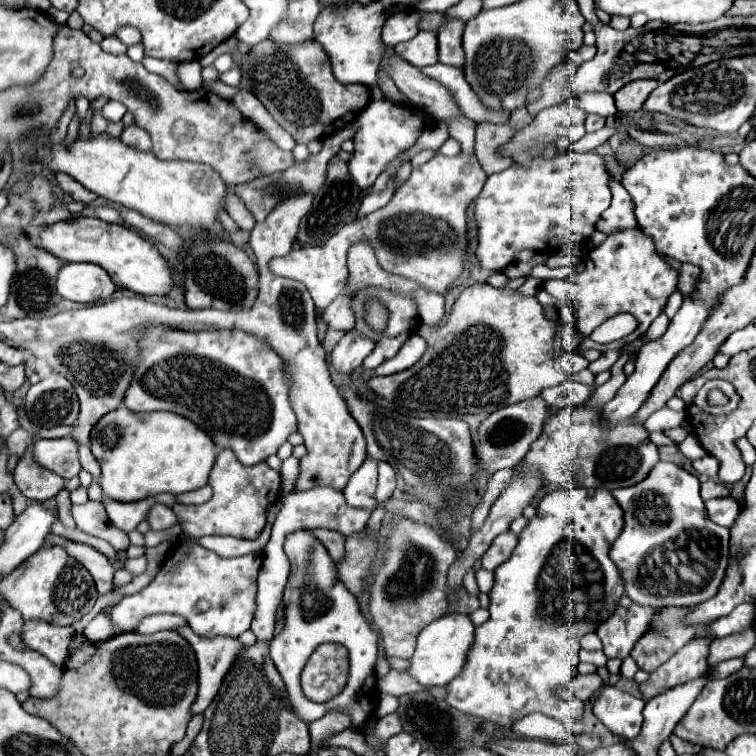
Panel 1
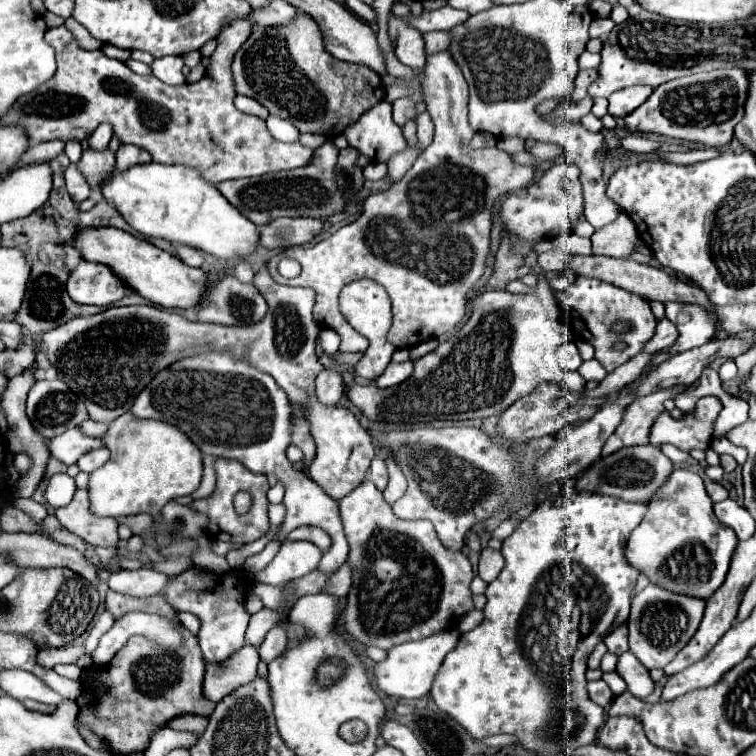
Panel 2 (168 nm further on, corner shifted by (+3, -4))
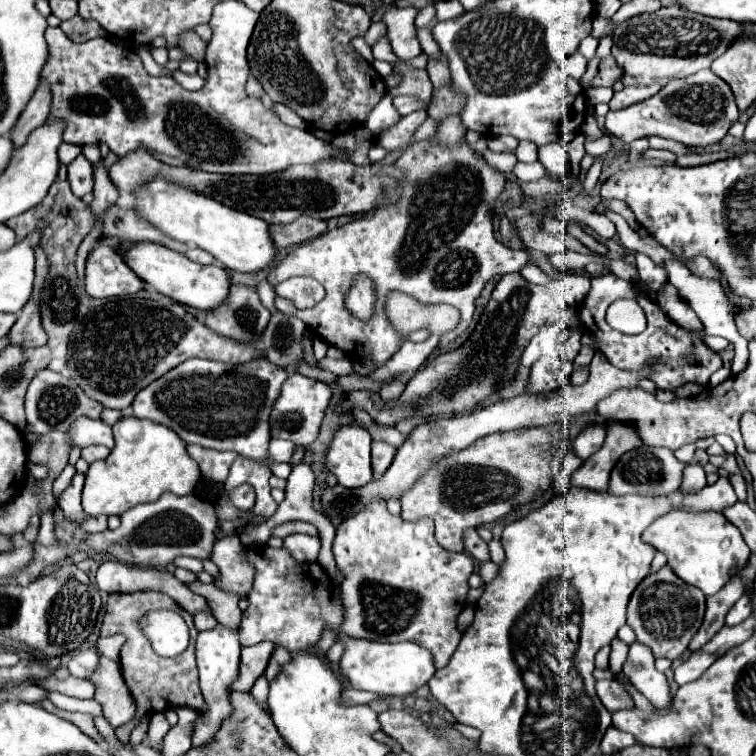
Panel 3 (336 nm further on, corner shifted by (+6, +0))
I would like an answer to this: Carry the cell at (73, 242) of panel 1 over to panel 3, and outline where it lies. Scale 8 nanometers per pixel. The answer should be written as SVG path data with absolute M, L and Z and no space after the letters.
M140 242L134 244L128 250L120 250L124 260L128 262L128 266L152 288L156 288L160 294L198 308L198 310L214 310L218 308L222 302L226 302L228 292L230 292L230 274L226 268L220 266L204 266L198 262L188 260L184 254L174 252L166 246L160 244L152 244L152 242Z

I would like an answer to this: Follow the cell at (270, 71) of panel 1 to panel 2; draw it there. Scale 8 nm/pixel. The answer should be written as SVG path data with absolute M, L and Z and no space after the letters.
M297 14L293 26L273 30L255 28L235 54L233 80L237 94L255 98L271 114L291 120L303 134L313 132L327 138L339 136L345 126L357 122L369 106L375 106L385 96L381 78L377 80L373 70L345 64L325 50L317 22L305 14Z

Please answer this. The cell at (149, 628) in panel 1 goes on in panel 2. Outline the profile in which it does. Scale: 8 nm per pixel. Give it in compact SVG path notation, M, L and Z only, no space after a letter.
M183 612L183 614L179 614L179 622L181 622L181 626L183 626L183 628L187 628L191 634L197 634L197 632L199 632L201 622L199 622L199 618L197 618L197 616Z

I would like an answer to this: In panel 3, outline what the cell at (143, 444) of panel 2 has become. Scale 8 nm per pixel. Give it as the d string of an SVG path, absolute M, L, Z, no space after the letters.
M123 415L114 424L114 440L116 446L110 456L90 464L86 472L82 506L88 516L120 516L136 504L156 502L164 492L186 496L192 494L200 482L198 464L188 456L186 444L166 426Z

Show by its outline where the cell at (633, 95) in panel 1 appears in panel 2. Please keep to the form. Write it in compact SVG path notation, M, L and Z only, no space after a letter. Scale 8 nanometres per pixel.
M631 86L625 90L617 90L617 94L609 96L609 114L613 118L625 118L635 108L639 108L651 92L651 86Z

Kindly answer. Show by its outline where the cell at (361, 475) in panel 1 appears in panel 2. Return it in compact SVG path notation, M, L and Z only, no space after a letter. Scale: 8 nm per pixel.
M367 478L353 492L339 500L343 528L349 540L349 562L353 566L353 584L347 596L345 630L365 646L391 650L409 640L421 640L449 626L473 610L471 598L471 564L463 552L445 548L429 520L401 520L393 514L383 494Z

